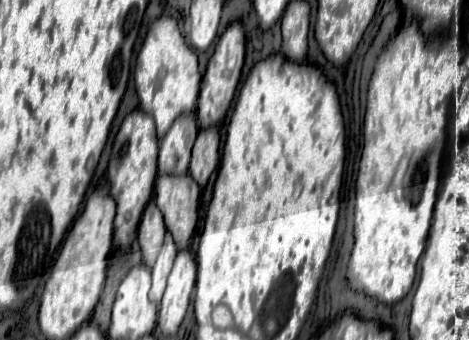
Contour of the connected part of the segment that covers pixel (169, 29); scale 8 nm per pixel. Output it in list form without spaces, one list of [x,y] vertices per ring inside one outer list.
[[[160,17],[156,19],[138,51],[136,57],[136,69],[134,69],[134,87],[136,95],[140,99],[140,107],[144,113],[148,113],[154,119],[156,135],[162,139],[170,127],[170,123],[182,115],[192,113],[196,109],[198,101],[198,89],[200,89],[200,71],[198,71],[198,59],[192,53],[192,49],[186,45],[176,19],[172,17]]]

